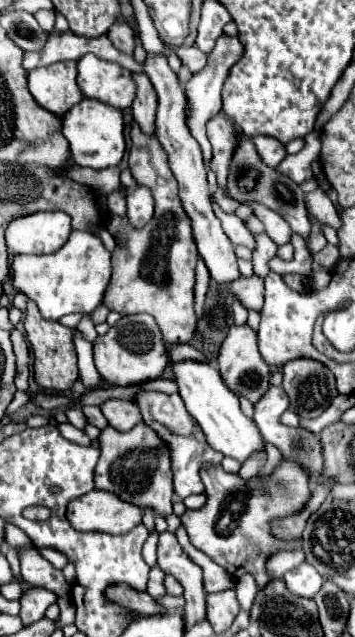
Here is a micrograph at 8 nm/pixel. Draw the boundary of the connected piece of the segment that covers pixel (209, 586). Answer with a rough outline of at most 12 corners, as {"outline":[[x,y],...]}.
{"outline":[[184,525],[176,529],[184,553],[204,571],[204,591],[232,589],[236,581],[208,555],[186,539]]}

